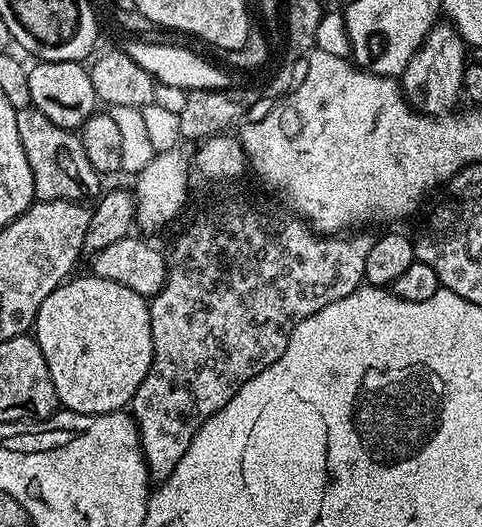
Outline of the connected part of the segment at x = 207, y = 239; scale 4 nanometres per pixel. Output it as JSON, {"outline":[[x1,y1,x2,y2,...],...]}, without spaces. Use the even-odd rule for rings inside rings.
{"outline":[[226,196,223,200,208,205,199,214,191,236,178,236,174,240,174,253,169,253,166,262,166,284,149,301,154,351,152,366,128,405,138,427,138,437,142,439,142,453,146,459,146,468,150,472,151,481,161,482,169,478,172,470,176,470,176,462,184,458,184,450,188,450,200,426,204,426,204,422,212,414,219,412,236,394,236,390,240,390,240,386,248,382,248,378,260,374,260,370,272,366,272,362,276,362,276,358,284,354,292,330,296,330,296,326,304,322,304,318,324,310,324,306,332,306,332,302,340,302,340,298,348,298,348,294,363,287,366,278,364,262,368,258,368,250,372,250,374,245,373,235,360,232,364,230,355,231,353,234,319,234,297,212,279,204,274,200,249,200,246,196]]}

